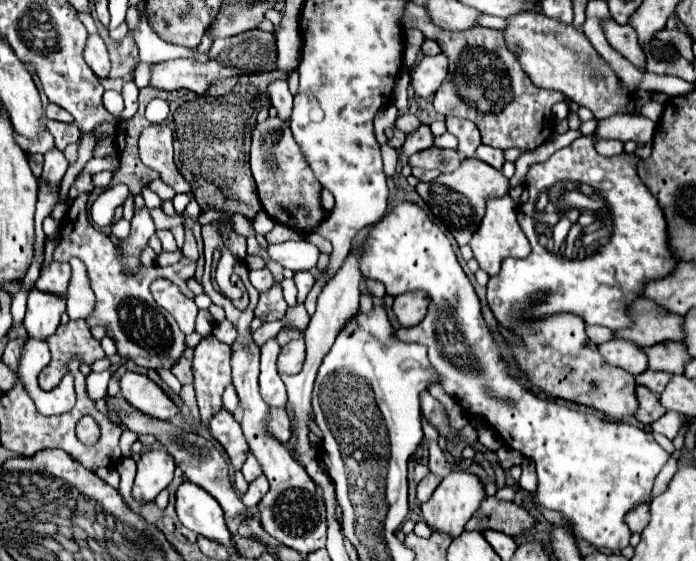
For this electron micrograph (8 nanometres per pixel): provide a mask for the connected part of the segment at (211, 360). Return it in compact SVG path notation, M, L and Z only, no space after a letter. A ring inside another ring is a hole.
M214 336L202 338L194 349L194 388L202 422L220 410L224 388L230 384L230 346Z

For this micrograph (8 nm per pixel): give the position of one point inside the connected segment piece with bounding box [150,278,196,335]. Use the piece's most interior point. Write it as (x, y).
(168, 295)

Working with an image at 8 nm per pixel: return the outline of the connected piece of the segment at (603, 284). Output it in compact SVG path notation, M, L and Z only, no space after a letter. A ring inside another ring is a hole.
M588 136L574 140L570 146L554 152L546 162L534 164L526 176L526 188L530 198L526 204L518 206L518 224L524 228L530 240L532 254L524 260L506 258L496 276L488 280L488 306L506 330L514 328L522 320L542 320L544 316L572 312L580 316L586 326L600 324L610 330L620 330L630 326L628 306L634 298L642 294L644 282L668 276L676 262L668 252L666 222L658 200L648 192L636 174L638 158L634 154L620 154L604 158L594 150L594 142ZM572 180L578 184L588 184L606 202L614 232L594 256L582 260L566 260L563 256L550 254L538 242L536 234L536 200L538 194L556 182Z

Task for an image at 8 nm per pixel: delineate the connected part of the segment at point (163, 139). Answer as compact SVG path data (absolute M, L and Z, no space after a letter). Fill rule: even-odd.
M150 124L140 134L140 160L156 170L160 178L178 194L190 194L192 186L182 178L174 164L174 136L168 124Z

